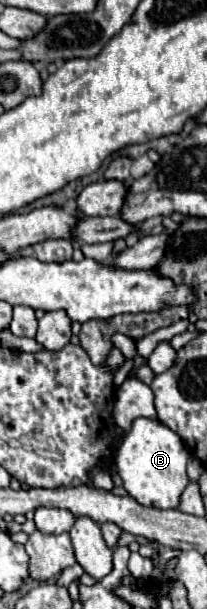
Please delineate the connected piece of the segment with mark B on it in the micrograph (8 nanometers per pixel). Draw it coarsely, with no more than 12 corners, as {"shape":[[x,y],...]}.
{"shape":[[137,418],[117,452],[123,488],[175,508],[189,452],[157,418]]}

